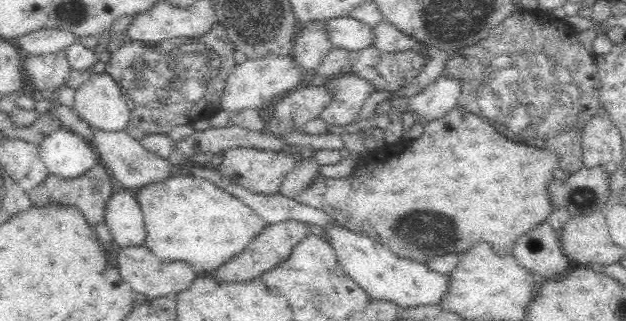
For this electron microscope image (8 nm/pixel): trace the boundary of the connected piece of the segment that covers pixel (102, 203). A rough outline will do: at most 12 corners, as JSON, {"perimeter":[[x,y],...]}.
{"perimeter":[[95,163],[73,178],[49,173],[27,195],[77,205],[95,226],[113,196],[108,169]]}

